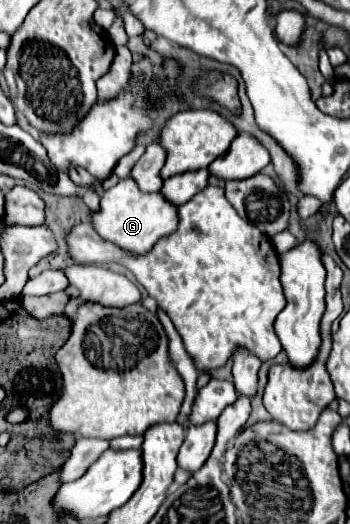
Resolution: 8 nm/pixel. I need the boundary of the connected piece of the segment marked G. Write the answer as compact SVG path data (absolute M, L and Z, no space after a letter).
M128 177L122 179L116 187L104 191L100 209L90 213L90 223L104 241L114 243L128 253L144 255L160 237L170 235L178 227L178 217L176 205L168 203L160 193L142 193L138 185Z

